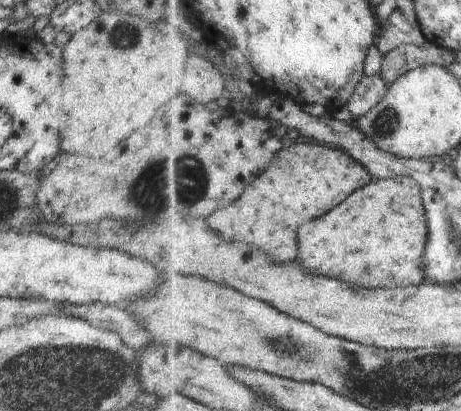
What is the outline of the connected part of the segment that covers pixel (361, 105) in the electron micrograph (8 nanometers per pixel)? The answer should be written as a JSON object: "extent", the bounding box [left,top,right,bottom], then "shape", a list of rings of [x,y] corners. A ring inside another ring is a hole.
{"extent":[347,74,390,122],"shape":[[[381,74],[366,76],[347,106],[355,121],[357,122],[360,117],[369,114],[373,108],[379,106],[389,91],[390,86]]]}

